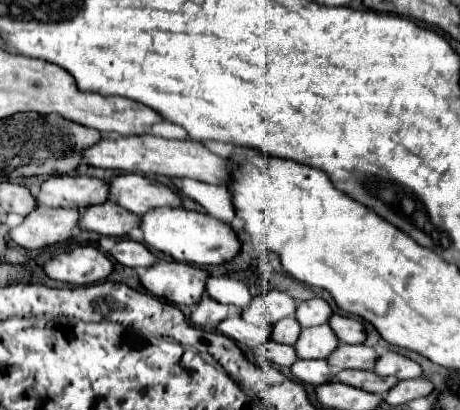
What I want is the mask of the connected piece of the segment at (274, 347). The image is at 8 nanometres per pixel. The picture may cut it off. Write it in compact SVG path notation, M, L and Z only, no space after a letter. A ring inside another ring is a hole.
M267 341L265 345L257 347L253 353L255 353L257 361L267 361L267 363L273 363L279 367L291 367L291 363L295 363L295 359L297 359L295 347L281 345L275 341Z

